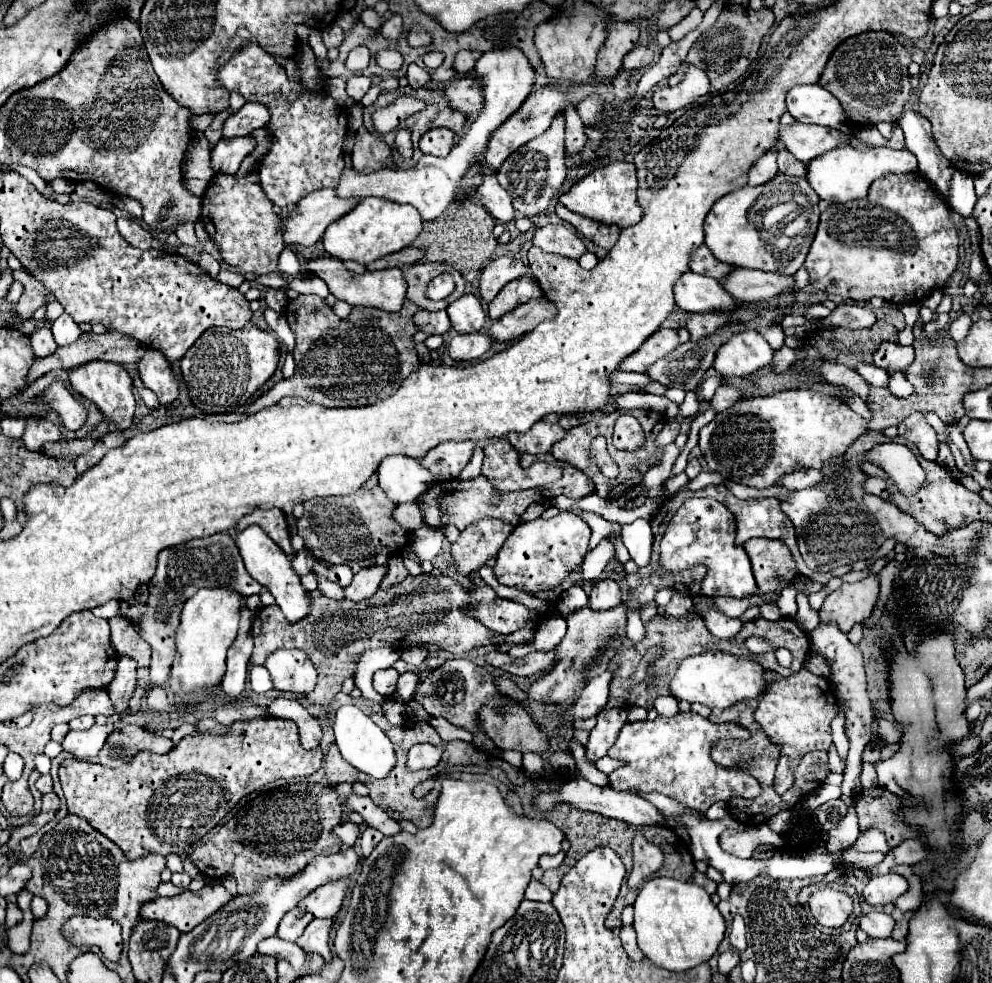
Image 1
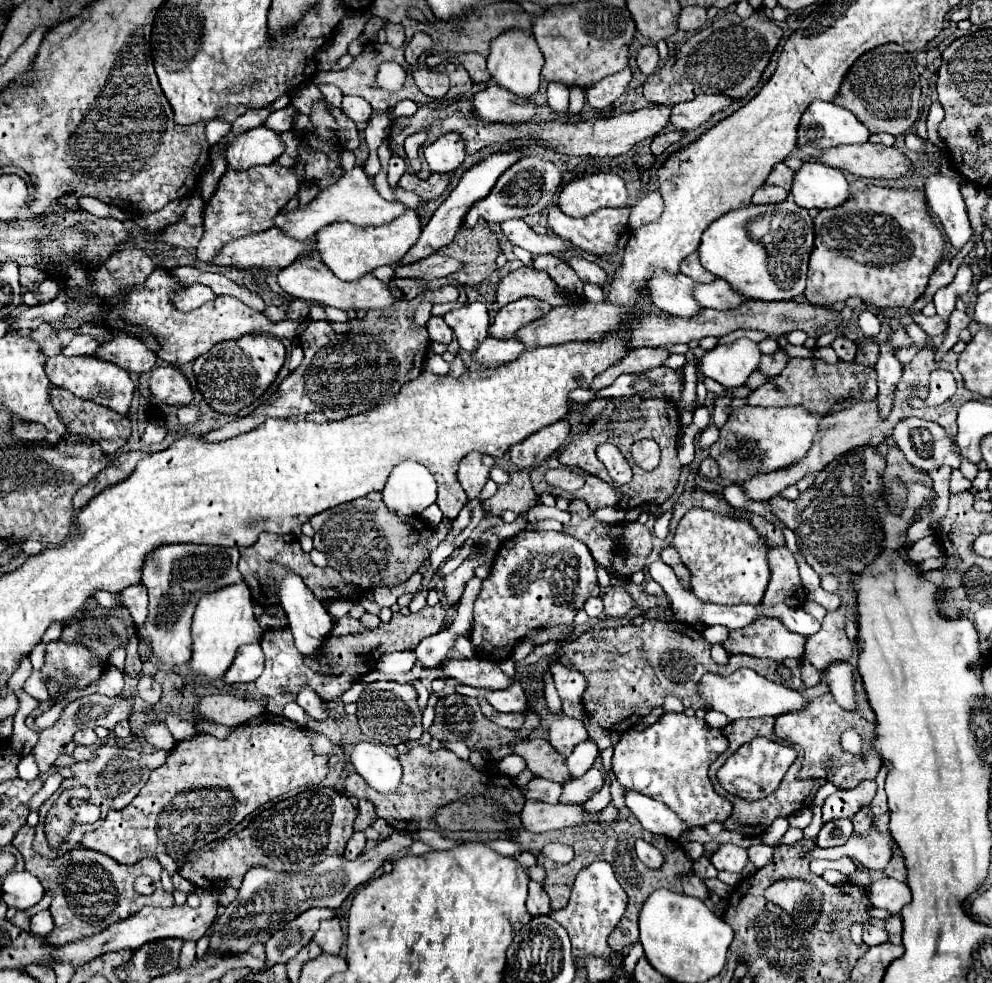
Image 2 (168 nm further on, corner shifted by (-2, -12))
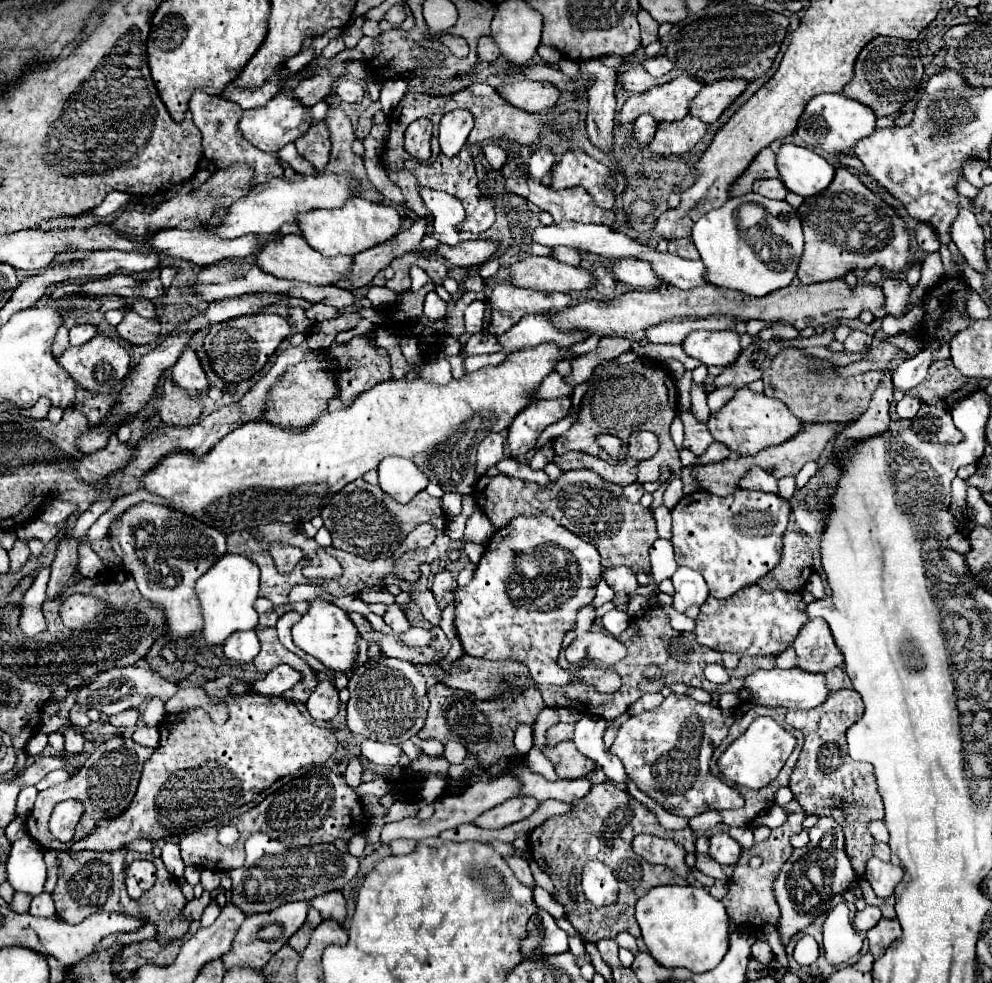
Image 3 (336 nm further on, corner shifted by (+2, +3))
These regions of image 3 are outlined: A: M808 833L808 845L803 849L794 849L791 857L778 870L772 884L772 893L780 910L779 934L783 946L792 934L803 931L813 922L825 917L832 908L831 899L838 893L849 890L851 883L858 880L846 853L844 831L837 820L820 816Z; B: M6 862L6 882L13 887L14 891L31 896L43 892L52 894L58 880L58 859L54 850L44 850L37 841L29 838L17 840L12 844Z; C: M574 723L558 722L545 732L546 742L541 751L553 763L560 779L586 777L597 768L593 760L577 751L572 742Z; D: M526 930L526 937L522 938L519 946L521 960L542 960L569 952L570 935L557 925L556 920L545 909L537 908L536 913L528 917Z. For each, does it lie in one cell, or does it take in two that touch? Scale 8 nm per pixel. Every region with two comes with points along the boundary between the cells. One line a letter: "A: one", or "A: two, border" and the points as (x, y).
A: one
B: two, border (44, 850), (45, 871), (44, 891)
C: two, border (571, 740), (560, 740), (551, 745), (544, 743)
D: one

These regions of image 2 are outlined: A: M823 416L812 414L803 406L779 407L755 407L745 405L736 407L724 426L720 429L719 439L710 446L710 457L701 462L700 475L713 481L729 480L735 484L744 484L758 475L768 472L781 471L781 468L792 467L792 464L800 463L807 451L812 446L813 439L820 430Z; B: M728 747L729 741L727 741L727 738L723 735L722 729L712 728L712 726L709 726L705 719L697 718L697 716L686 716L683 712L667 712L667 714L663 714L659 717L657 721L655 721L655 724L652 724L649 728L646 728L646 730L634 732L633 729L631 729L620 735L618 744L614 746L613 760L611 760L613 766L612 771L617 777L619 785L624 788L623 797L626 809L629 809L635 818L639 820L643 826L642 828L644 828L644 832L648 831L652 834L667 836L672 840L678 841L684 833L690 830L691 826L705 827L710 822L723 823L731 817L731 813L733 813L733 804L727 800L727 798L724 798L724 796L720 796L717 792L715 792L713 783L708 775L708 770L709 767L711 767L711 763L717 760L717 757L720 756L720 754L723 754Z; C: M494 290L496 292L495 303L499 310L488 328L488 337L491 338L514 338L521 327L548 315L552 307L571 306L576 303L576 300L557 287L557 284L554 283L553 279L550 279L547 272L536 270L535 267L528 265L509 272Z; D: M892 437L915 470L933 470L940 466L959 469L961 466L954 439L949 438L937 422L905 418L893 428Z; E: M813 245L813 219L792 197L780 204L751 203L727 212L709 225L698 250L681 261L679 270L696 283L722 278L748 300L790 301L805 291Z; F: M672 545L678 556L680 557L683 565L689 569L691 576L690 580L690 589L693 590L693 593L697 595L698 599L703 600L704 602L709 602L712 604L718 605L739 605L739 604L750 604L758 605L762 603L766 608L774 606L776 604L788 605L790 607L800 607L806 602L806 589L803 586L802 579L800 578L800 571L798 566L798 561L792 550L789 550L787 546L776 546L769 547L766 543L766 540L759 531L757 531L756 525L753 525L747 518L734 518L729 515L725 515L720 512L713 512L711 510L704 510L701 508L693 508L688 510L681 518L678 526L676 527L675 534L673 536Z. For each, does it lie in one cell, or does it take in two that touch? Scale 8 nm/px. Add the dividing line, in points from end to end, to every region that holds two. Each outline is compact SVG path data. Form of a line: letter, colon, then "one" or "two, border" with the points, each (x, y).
A: two, border (709, 457), (715, 460), (719, 469), (720, 479)
B: two, border (624, 789), (632, 789), (661, 801), (690, 826)
C: two, border (552, 306), (536, 297), (526, 296), (499, 307)
D: one
E: two, border (696, 253), (700, 263), (716, 277)
F: two, border (770, 547), (767, 552), (769, 579), (762, 596), (762, 602)

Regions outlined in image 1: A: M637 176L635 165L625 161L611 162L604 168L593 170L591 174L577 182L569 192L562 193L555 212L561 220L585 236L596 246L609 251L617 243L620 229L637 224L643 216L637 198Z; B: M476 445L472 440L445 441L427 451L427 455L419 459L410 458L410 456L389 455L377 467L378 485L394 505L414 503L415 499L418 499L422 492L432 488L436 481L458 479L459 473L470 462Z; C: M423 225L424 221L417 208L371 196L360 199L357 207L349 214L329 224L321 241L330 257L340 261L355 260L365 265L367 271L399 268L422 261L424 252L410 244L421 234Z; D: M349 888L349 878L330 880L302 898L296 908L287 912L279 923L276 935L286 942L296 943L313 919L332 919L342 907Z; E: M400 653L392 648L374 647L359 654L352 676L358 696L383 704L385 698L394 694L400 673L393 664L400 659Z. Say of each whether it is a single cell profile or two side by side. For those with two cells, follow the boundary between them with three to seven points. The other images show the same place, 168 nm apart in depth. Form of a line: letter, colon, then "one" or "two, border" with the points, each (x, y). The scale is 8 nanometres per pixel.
A: two, border (559, 203), (590, 219), (606, 225), (614, 224), (620, 228)
B: two, border (419, 459), (418, 461), (436, 480)
C: two, border (409, 246), (378, 257), (365, 265)
D: one
E: two, border (392, 667), (379, 669), (371, 679), (372, 687), (384, 698)

